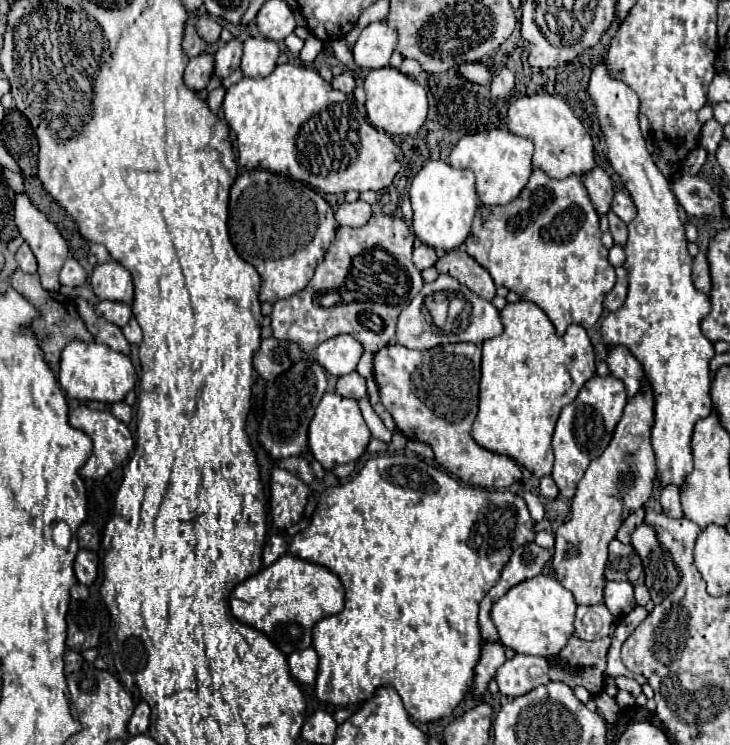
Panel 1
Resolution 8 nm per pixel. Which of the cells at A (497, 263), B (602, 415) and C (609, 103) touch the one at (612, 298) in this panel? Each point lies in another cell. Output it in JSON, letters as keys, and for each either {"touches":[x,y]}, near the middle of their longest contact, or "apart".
{"A":{"touches":[612,287]},"B":"apart","C":{"touches":[627,289]}}

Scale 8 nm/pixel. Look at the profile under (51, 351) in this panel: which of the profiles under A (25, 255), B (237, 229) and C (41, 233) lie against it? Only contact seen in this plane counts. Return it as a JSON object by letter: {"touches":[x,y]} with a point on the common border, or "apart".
{"A":{"touches":[25,271]},"B":"apart","C":{"touches":[45,287]}}

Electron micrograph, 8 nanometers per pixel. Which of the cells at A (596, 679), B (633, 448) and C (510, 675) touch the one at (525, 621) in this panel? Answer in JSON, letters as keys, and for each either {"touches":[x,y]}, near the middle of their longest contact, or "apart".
{"A":{"touches":[563,647]},"B":{"touches":[566,588]},"C":{"touches":[534,655]}}

